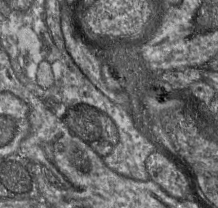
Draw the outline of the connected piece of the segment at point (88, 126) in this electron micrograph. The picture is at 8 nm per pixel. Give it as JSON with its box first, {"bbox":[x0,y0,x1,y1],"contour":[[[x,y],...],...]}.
{"bbox":[61,104,101,143],"contour":[[[86,104],[63,108],[61,118],[69,130],[86,143],[98,141],[101,137],[101,126],[98,120],[99,111]]]}

